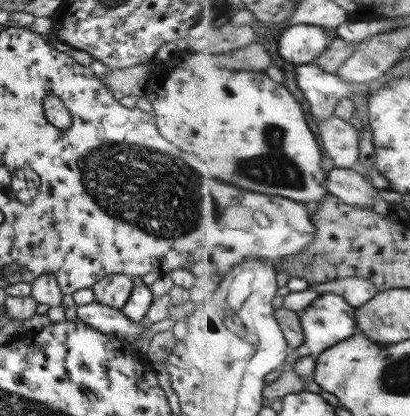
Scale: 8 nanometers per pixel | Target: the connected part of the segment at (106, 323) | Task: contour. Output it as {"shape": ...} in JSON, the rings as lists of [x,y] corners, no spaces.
{"shape":[[[94,301],[92,304],[76,305],[77,317],[91,328],[105,334],[115,333],[119,338],[135,342],[145,330],[148,321],[135,323],[123,315],[123,310],[113,309]]]}

